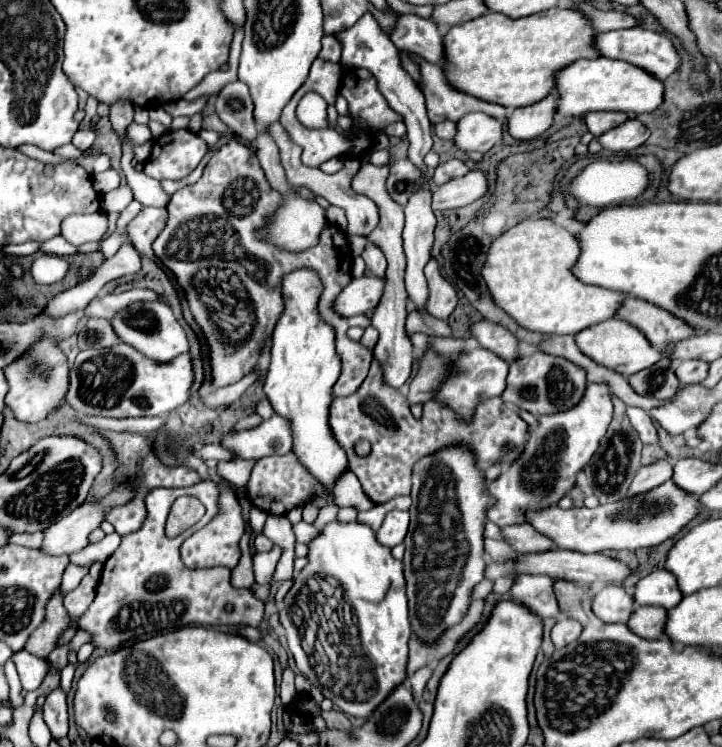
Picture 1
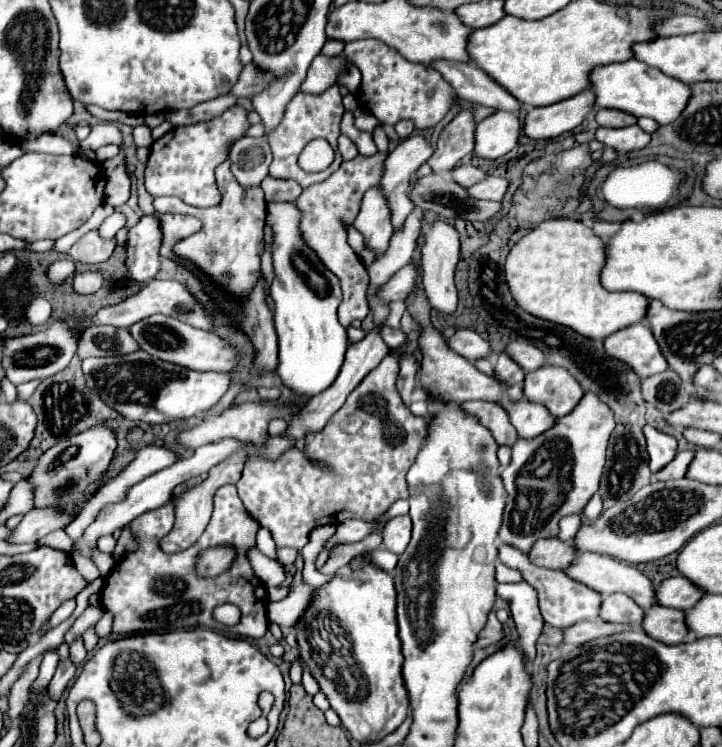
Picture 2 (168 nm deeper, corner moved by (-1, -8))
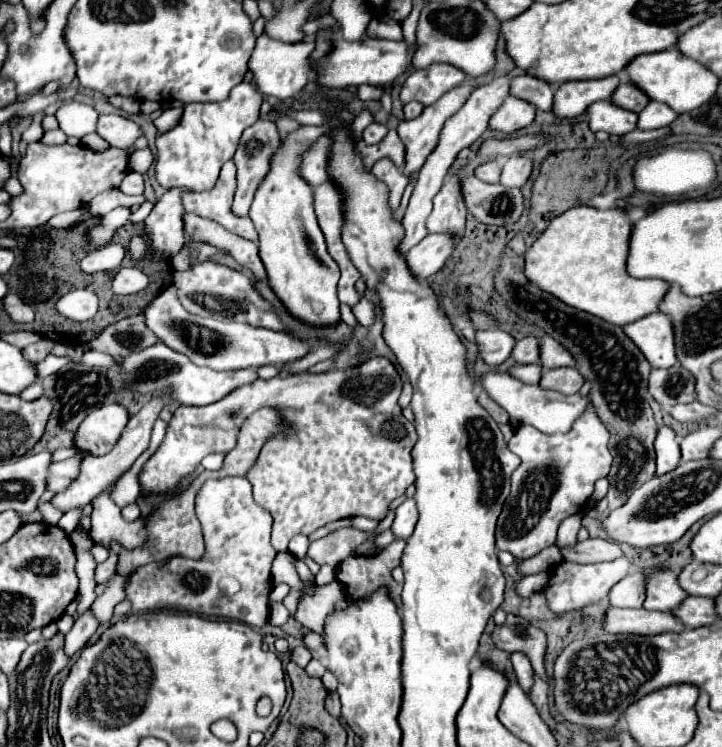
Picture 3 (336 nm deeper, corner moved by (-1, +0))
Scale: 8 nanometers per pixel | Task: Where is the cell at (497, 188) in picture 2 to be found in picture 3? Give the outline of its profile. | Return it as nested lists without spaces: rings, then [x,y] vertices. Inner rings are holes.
[[[522,155],[510,157],[502,165],[500,183],[506,187],[522,187],[530,177],[532,167],[534,167],[534,161],[530,157],[522,157]]]

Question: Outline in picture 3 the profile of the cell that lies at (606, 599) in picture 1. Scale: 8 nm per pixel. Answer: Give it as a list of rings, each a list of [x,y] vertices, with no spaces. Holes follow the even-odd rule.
[[[634,571],[616,583],[610,591],[610,605],[614,607],[642,607],[646,599],[646,575],[644,571]]]

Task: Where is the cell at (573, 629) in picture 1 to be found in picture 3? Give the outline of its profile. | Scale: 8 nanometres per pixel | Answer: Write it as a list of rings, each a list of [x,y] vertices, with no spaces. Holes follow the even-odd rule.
[[[616,609],[606,613],[608,633],[634,633],[634,635],[658,635],[668,631],[684,631],[680,619],[672,613],[646,611],[646,609]]]

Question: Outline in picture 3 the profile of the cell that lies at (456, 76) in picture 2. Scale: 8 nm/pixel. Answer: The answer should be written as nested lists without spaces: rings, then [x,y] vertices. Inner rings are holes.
[[[522,75],[522,77],[514,77],[512,85],[510,85],[510,93],[530,101],[532,105],[536,105],[542,111],[552,111],[552,103],[554,103],[554,91],[556,87],[548,81],[542,81],[534,75]]]

